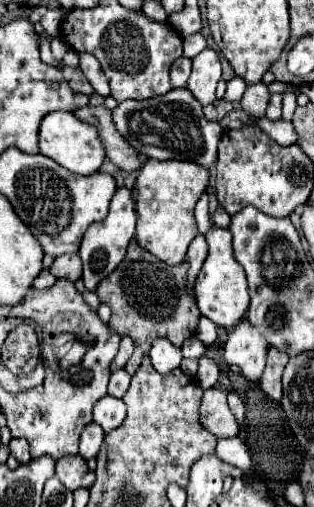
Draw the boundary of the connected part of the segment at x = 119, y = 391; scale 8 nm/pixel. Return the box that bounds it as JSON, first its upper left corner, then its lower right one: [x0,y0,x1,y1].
[108,369,130,397]

